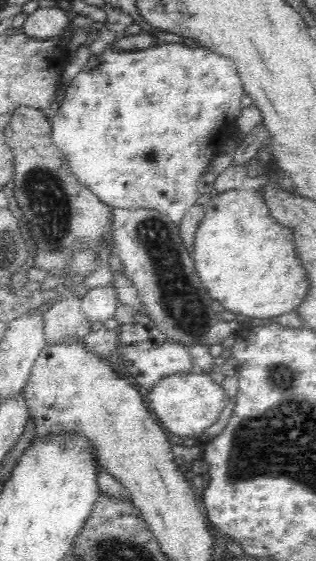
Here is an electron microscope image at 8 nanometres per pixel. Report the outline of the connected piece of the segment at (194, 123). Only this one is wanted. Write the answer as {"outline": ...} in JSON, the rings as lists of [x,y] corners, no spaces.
{"outline":[[[163,43],[137,52],[115,52],[110,50],[108,44],[100,54],[91,55],[66,88],[65,96],[59,102],[59,109],[52,117],[51,136],[53,143],[65,155],[73,174],[83,185],[89,187],[105,206],[111,209],[150,208],[166,214],[169,220],[179,227],[186,210],[198,198],[199,178],[203,176],[203,171],[210,161],[219,154],[218,151],[223,148],[223,144],[231,135],[231,130],[236,126],[237,117],[241,114],[243,94],[242,80],[234,62],[230,58],[211,52],[208,48],[191,48],[184,43]]]}

